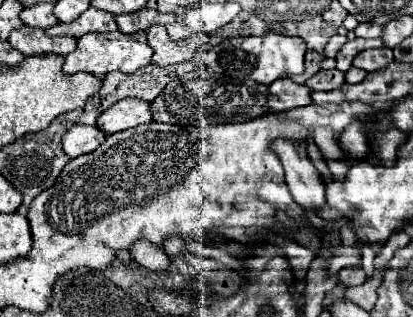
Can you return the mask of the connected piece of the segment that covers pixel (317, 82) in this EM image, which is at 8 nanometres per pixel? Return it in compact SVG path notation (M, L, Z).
M328 69L328 71L318 71L314 77L310 77L308 81L306 81L306 85L310 87L310 89L314 89L314 91L332 91L330 87L334 87L334 81L332 79L338 79L338 81L342 81L342 85L344 85L344 73L342 71L338 71L338 69Z

